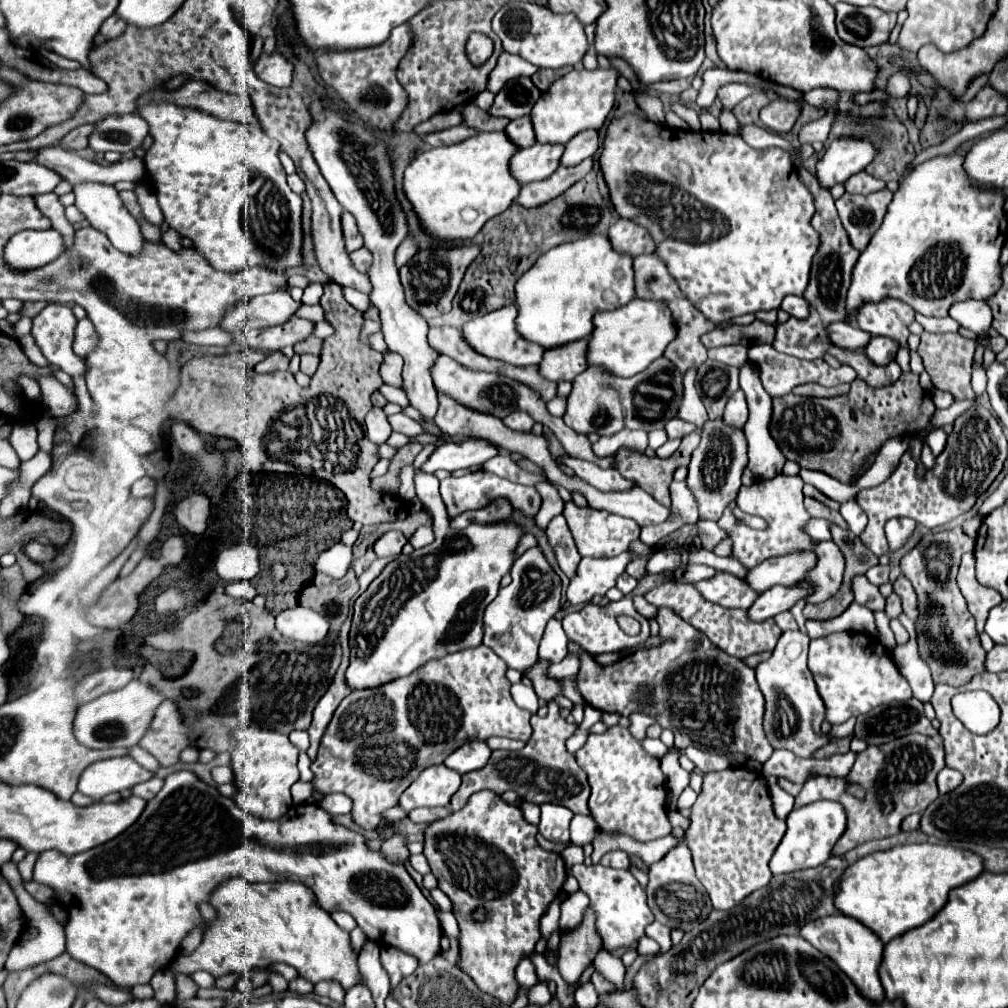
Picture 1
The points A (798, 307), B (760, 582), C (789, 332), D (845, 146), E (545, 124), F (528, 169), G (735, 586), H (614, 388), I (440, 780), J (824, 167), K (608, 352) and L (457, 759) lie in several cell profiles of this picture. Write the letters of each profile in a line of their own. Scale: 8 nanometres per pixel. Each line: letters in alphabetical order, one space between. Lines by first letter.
A
B
C
D J
E
F
G
H
I
K
L

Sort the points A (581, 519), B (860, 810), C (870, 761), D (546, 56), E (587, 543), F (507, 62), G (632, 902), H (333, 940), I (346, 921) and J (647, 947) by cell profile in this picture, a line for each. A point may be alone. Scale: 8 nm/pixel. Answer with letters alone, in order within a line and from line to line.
A E
B C
D
F
G
H
I
J

